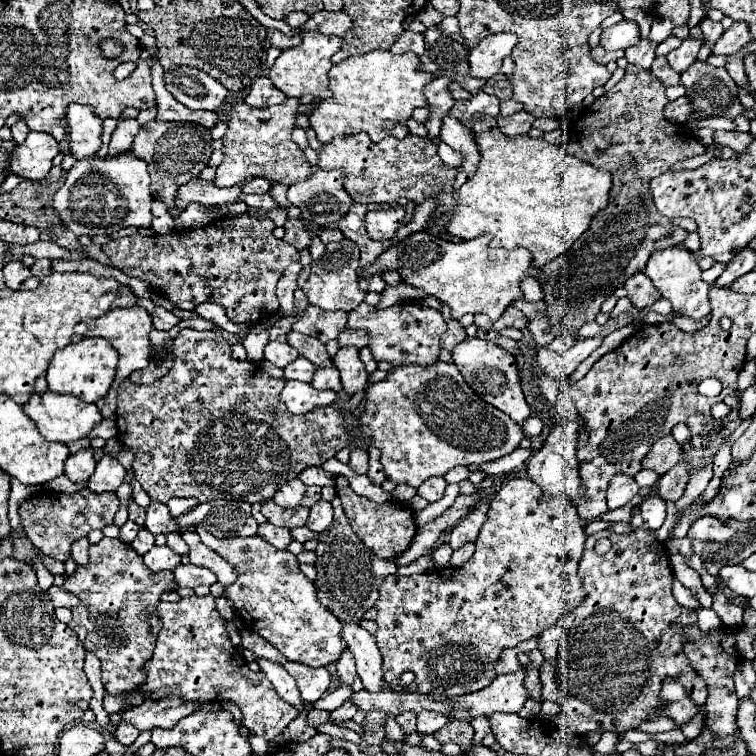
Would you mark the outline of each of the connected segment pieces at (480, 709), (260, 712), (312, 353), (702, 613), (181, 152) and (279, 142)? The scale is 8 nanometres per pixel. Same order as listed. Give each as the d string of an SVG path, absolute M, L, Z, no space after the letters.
M523 669L511 675L497 675L489 687L469 695L455 695L455 697L441 697L429 695L433 701L447 701L453 705L453 713L449 721L457 719L463 723L473 723L475 717L493 715L497 711L503 713L519 713L523 703L527 701L529 693L523 687Z
M185 597L177 603L161 601L157 605L161 631L153 659L145 663L145 687L141 693L149 699L163 699L167 695L181 695L185 701L221 703L233 701L241 709L241 723L267 741L273 741L289 721L299 717L299 709L283 701L263 671L255 673L247 667L245 657L233 647L227 621L215 609L215 597Z
M291 331L287 335L287 343L291 347L295 347L299 351L301 357L309 359L315 367L321 367L321 365L329 365L331 359L327 357L327 351L325 351L325 345L319 341L319 339L313 339L309 335L303 335L303 333L297 333L297 331Z
M697 609L697 617L699 617L699 629L703 633L713 633L715 629L721 627L721 617L713 611L713 609Z
M145 123L131 147L131 153L149 165L151 175L151 193L157 201L161 201L173 217L179 217L181 211L173 207L177 197L177 187L181 183L189 183L189 179L195 179L201 175L201 171L209 165L211 153L213 153L213 137L207 127L199 127L197 123Z
M285 99L281 105L253 109L247 103L239 103L231 109L227 133L223 137L223 163L217 167L215 185L233 187L245 177L265 177L273 183L299 183L311 175L311 165L307 163L303 151L291 141L291 131L295 127L299 99Z

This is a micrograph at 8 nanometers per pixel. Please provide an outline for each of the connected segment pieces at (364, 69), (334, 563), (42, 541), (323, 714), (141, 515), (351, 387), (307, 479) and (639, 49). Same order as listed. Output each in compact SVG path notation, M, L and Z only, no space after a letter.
M371 51L365 55L349 57L329 71L331 99L325 99L309 117L309 125L315 129L321 143L329 143L337 135L369 133L371 141L377 143L385 137L407 137L409 129L405 121L413 109L425 107L427 99L423 87L435 77L419 71L421 59L413 53L393 55L391 51Z
M337 495L331 503L335 509L333 525L329 527L329 531L319 533L319 539L317 539L319 545L315 549L315 555L317 555L317 561L315 561L317 597L329 611L333 611L333 615L341 623L359 623L363 619L365 609L375 605L375 601L379 599L379 585L385 581L387 575L393 575L397 571L397 567L395 567L395 561L375 557L357 539L357 535L351 531L351 527L347 523L347 517L343 513L343 507L341 507L341 501L337 499Z
M85 487L73 495L67 493L33 495L19 505L19 515L27 537L43 555L55 557L59 561L67 561L71 553L71 543L83 535L89 535L89 531L93 529L103 529L107 525L113 525L113 517L117 509L119 509L119 499L115 493L93 495L93 491Z
M311 709L307 713L307 725L309 727L317 727L317 725L323 725L329 721L329 711L321 711L321 709Z
M133 497L129 499L127 509L129 509L129 519L131 519L131 521L135 521L139 527L143 527L143 525L145 525L145 509L143 509L143 507L139 507L139 505L135 503L135 499L133 499Z
M345 347L339 349L337 355L333 357L333 365L341 373L341 385L343 393L353 397L355 393L363 391L369 383L369 375L365 371L365 365L359 359L359 351L355 347Z
M311 465L311 467L307 467L305 471L299 473L299 479L301 479L303 483L307 483L307 485L319 485L319 487L323 487L323 485L333 485L333 483L335 483L335 475L329 473L329 471L325 471L321 465Z
M641 39L637 45L625 49L625 59L629 61L629 65L649 69L655 59L655 47L657 47L657 43L651 43L649 39Z

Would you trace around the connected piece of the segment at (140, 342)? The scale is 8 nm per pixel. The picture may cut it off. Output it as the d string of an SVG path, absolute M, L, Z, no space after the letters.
M133 307L133 309L111 309L107 315L97 317L97 319L87 319L77 323L75 333L83 335L83 337L103 337L107 339L119 353L119 360L116 368L115 380L111 386L109 393L96 402L101 409L104 419L115 418L117 407L118 388L129 375L131 371L137 369L145 369L149 365L149 355L153 353L153 343L149 341L149 333L153 329L153 321L151 315L143 309L143 307Z

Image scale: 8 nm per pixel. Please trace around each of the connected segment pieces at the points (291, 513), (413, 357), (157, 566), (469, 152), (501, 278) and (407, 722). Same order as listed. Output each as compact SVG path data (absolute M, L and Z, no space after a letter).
M263 501L261 513L267 517L269 523L273 523L277 527L289 527L289 529L305 525L305 521L309 517L309 509L305 509L305 507L285 509L285 507L279 507L273 501Z
M405 301L391 305L387 309L377 309L373 305L361 303L357 309L349 311L347 329L363 329L369 335L369 349L373 353L373 359L387 361L391 365L403 365L403 363L419 363L419 365L431 365L439 357L439 341L441 335L447 329L447 323L443 321L441 313L425 307L417 301Z
M167 545L163 547L153 547L149 553L143 555L145 559L145 565L151 569L151 571L163 571L163 569L175 569L179 563L181 563L181 557L177 553L173 553Z
M449 113L443 117L443 127L441 127L439 139L443 143L447 143L449 147L453 147L455 151L465 155L463 165L459 167L455 183L453 183L453 191L457 191L465 181L469 181L473 177L473 173L477 169L477 163L479 163L477 143L473 139L471 131L463 123L459 123L459 119L453 119Z
M427 231L409 235L399 245L391 245L375 265L367 267L361 275L383 273L387 269L399 271L401 279L413 287L423 289L427 295L437 297L439 301L451 307L453 319L459 319L465 313L485 313L489 319L497 321L503 311L517 299L523 297L521 281L531 269L533 257L523 247L515 249L491 249L477 247L477 241L459 241L451 243L439 239Z
M399 713L397 717L395 717L395 721L399 723L399 727L401 727L401 731L403 731L403 735L405 737L409 737L411 733L415 733L415 713Z

